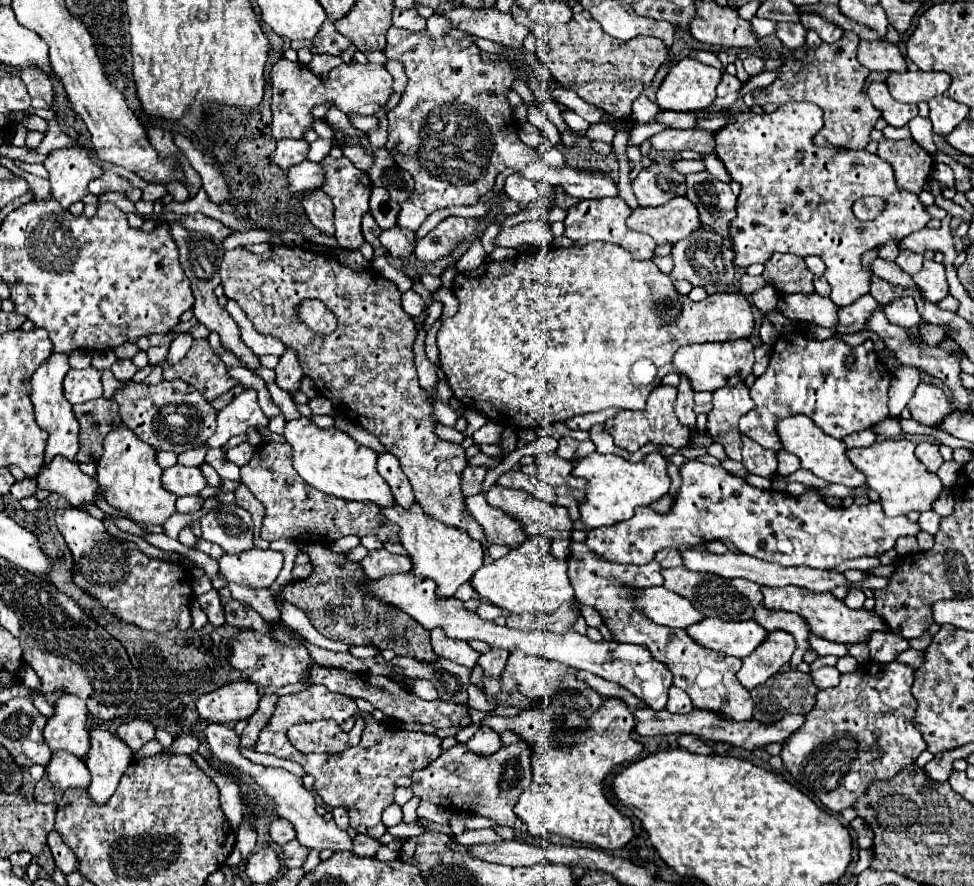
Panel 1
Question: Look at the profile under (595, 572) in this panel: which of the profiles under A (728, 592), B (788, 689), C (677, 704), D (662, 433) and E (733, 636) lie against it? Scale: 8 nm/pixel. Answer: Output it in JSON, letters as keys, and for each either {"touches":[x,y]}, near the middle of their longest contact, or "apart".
{"A":{"touches":[662,576]},"B":{"touches":[752,704]},"C":{"touches":[685,692]},"D":"apart","E":{"touches":[710,648]}}

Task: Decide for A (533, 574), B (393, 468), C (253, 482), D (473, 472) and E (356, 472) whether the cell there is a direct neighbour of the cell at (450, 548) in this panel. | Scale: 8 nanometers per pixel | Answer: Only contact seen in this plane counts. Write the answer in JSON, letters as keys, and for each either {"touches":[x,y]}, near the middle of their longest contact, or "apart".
{"A":{"touches":[476,570]},"B":{"touches":[403,505]},"C":{"touches":[391,521]},"D":"apart","E":{"touches":[387,506]}}

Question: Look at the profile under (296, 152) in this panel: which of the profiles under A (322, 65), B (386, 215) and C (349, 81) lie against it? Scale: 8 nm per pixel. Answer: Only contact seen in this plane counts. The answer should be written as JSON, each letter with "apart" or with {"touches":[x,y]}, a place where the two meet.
{"A":"apart","B":"apart","C":{"touches":[290,138]}}

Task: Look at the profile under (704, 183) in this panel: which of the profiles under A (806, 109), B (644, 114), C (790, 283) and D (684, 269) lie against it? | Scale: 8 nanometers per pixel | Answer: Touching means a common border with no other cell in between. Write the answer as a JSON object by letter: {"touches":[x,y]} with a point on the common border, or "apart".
{"A":{"touches":[733,219]},"B":"apart","C":"apart","D":{"touches":[717,233]}}

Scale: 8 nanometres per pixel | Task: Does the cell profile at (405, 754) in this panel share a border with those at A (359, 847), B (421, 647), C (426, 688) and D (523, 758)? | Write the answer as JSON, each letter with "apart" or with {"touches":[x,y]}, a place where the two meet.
{"A":{"touches":[368,836]},"B":"apart","C":"apart","D":{"touches":[427,766]}}

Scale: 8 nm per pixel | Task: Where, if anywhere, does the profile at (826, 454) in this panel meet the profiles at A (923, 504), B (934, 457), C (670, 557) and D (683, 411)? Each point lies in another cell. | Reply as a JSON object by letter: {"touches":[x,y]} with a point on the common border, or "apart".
{"A":{"touches":[856,467]},"B":"apart","C":"apart","D":"apart"}

